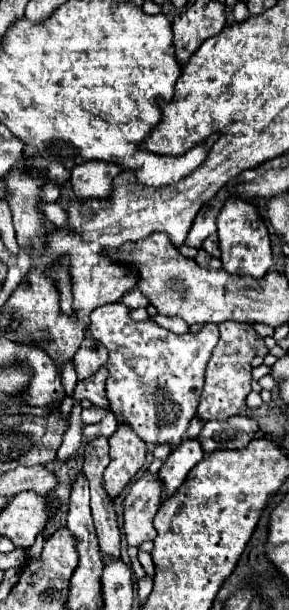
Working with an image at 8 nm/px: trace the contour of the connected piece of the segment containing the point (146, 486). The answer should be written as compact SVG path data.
M144 475L132 487L124 499L124 535L128 547L136 547L144 541L152 541L156 537L156 529L152 519L158 511L162 499L162 487L158 483L158 475Z

